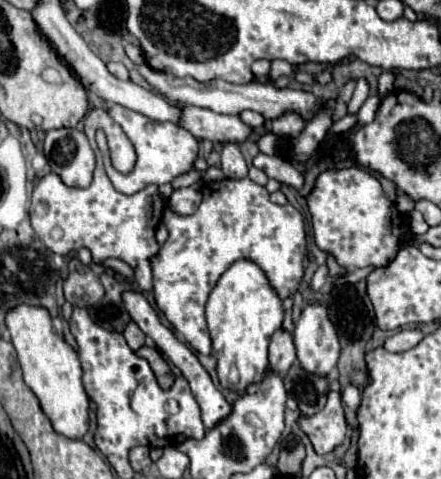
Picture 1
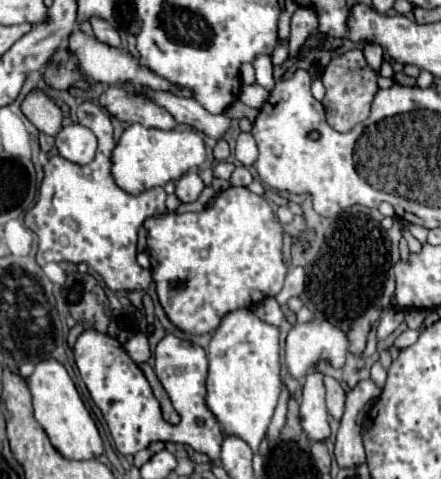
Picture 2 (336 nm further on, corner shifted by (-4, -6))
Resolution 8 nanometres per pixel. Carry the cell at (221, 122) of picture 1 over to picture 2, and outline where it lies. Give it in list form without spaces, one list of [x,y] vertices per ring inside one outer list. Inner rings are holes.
[[[107,87],[99,103],[105,111],[109,111],[109,115],[125,123],[141,123],[145,127],[157,129],[173,129],[177,125],[175,119],[171,119],[171,115],[167,115],[167,111],[161,107],[155,107],[151,99],[145,95],[135,95],[125,87]]]

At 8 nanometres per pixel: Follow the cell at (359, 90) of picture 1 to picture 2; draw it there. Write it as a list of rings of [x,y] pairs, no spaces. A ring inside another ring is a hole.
[[[365,43],[363,45],[363,55],[367,59],[367,63],[371,63],[371,67],[375,67],[375,71],[379,71],[381,63],[383,63],[383,49],[379,43]]]

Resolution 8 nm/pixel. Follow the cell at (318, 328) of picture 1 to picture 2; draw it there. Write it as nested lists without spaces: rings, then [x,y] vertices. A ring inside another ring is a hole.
[[[309,373],[305,377],[301,399],[301,427],[313,443],[325,441],[331,435],[321,373]]]

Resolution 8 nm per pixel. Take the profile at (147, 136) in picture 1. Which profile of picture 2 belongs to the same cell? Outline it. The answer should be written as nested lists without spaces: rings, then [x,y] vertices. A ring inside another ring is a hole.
[[[139,123],[125,129],[121,135],[115,155],[113,155],[113,175],[119,187],[131,193],[147,191],[147,187],[165,185],[169,179],[177,181],[181,175],[185,175],[191,169],[197,169],[205,161],[205,143],[201,133],[197,131],[161,131],[161,129],[147,129]]]

